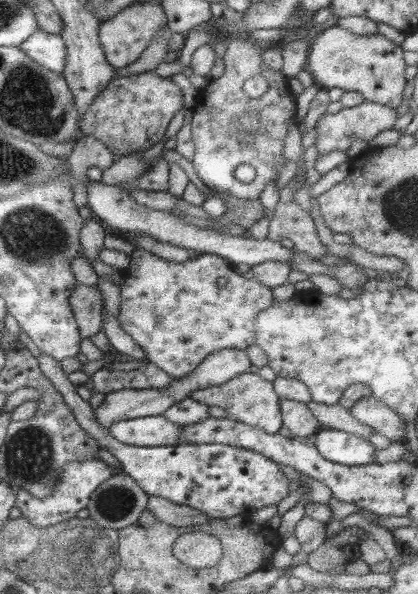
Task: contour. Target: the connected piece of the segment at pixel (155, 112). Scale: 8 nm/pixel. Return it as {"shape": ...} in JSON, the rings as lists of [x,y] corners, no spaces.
{"shape":[[[140,72],[131,76],[112,78],[109,84],[93,99],[78,122],[81,135],[93,135],[117,156],[143,152],[156,144],[164,135],[169,120],[183,106],[183,95],[169,77]]]}

